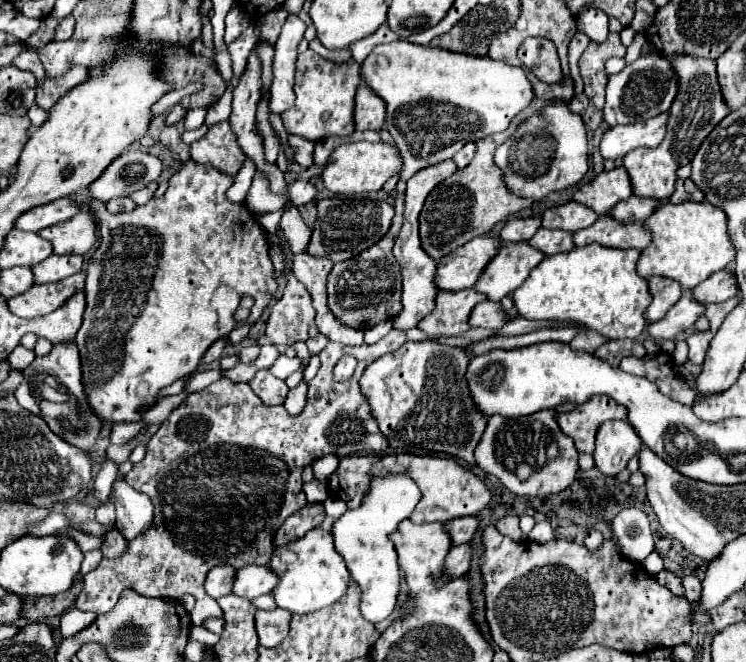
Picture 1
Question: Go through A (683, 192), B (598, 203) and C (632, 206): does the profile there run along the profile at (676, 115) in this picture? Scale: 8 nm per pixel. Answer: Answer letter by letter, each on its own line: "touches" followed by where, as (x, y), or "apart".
A: touches (674, 190)
B: touches (630, 178)
C: touches (649, 196)

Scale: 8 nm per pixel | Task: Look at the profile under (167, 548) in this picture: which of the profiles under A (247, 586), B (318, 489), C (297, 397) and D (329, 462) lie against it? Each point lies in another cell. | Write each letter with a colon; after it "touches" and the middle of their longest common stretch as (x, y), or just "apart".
A: touches (251, 564)
B: touches (304, 493)
C: touches (302, 409)
D: touches (324, 455)

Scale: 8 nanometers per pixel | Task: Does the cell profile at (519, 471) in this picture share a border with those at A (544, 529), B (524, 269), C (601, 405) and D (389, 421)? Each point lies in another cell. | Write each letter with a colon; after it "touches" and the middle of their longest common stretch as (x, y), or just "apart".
A: apart
B: apart
C: touches (566, 434)
D: touches (479, 440)

